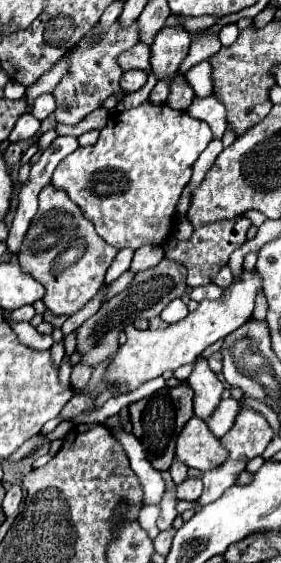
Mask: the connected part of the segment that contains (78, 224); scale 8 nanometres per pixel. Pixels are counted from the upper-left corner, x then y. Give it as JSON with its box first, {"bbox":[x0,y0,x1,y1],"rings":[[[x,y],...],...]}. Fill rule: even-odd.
{"bbox":[17,186,117,316],"rings":[[[45,186],[39,192],[39,210],[21,242],[17,260],[25,274],[45,286],[43,304],[47,310],[55,316],[73,316],[105,284],[105,272],[115,254],[117,250],[95,232],[95,224],[83,216],[63,190]]]}

